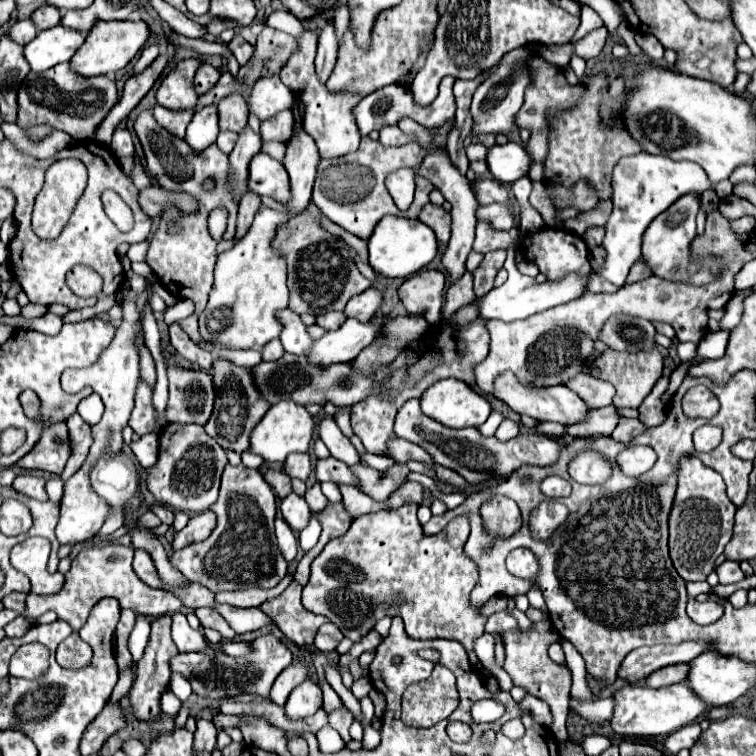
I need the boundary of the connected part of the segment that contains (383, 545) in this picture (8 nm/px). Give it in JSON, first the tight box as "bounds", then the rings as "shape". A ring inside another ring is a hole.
{"bounds":[303,503,487,652],"shape":[[[409,503],[393,512],[381,510],[355,518],[351,528],[343,536],[329,540],[323,552],[313,560],[311,578],[303,588],[303,604],[309,610],[327,616],[353,642],[359,642],[373,629],[373,618],[377,620],[379,616],[399,614],[411,638],[451,638],[459,640],[467,652],[473,652],[473,642],[485,632],[487,616],[481,614],[481,608],[475,608],[469,602],[469,594],[479,580],[477,564],[463,550],[469,532],[469,520],[459,516],[437,536],[425,536],[417,520],[418,508],[419,505]]]}

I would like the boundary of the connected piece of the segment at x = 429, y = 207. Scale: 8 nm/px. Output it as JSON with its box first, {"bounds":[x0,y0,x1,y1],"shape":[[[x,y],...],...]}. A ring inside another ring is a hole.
{"bounds":[419,204,451,244],"shape":[[[425,204],[423,210],[419,212],[419,220],[423,224],[427,224],[429,228],[433,228],[433,232],[437,234],[437,240],[447,244],[449,236],[451,236],[451,218],[447,220],[447,216],[451,216],[443,206],[437,204]]]}

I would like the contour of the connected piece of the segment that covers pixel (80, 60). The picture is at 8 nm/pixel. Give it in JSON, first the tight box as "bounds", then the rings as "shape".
{"bounds":[71,20,149,76],"shape":[[[109,20],[109,22],[97,22],[89,34],[85,44],[75,52],[71,60],[71,68],[81,76],[101,76],[111,74],[121,68],[125,68],[133,56],[145,46],[149,40],[149,26],[143,20]]]}

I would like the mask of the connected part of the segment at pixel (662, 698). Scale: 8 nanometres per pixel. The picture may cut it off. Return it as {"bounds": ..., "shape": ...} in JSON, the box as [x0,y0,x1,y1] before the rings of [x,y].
{"bounds":[611,684,707,736],"shape":[[[673,684],[667,688],[647,688],[647,686],[627,686],[615,692],[615,712],[611,726],[621,736],[667,736],[707,712],[707,704],[687,686]]]}

